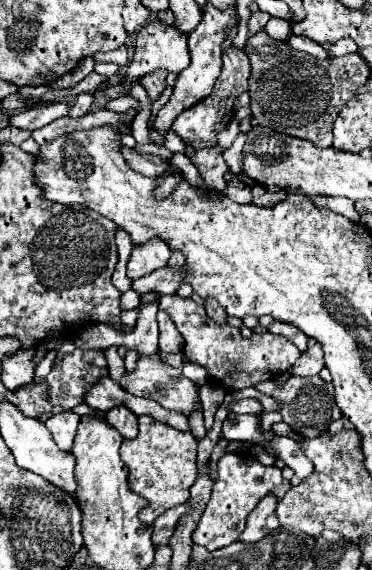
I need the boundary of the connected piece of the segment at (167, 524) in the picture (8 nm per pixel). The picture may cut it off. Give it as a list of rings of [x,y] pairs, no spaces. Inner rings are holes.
[[[184,503],[184,505],[178,505],[176,509],[168,509],[168,513],[162,513],[156,521],[154,521],[154,525],[152,525],[152,543],[158,547],[158,545],[168,545],[168,541],[170,541],[170,537],[172,537],[172,533],[174,533],[174,527],[176,527],[176,523],[178,523],[178,519],[184,515],[184,513],[188,513],[188,511],[192,511],[190,509],[190,505],[188,503]]]

